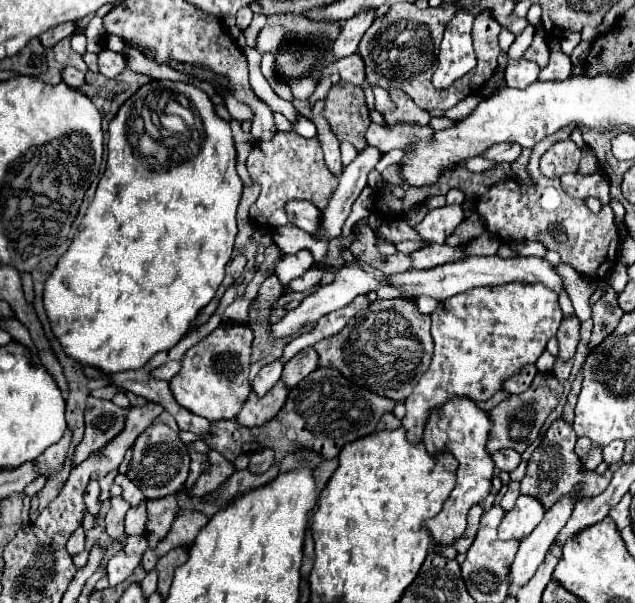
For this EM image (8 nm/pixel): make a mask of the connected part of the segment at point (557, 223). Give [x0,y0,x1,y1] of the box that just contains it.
[476,128,618,280]

